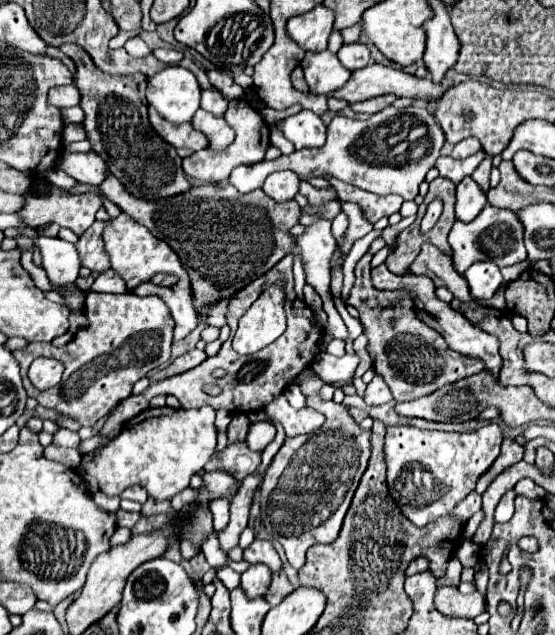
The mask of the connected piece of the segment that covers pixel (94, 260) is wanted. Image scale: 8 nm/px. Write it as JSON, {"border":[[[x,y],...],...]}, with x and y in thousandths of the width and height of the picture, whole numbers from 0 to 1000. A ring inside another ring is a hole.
{"border":[[[169,350],[169,356],[162,356],[162,362],[155,362],[155,369],[148,369],[133,384],[144,403],[144,416],[173,431],[198,422],[198,409],[184,381],[187,356],[191,356],[187,350]]]}

